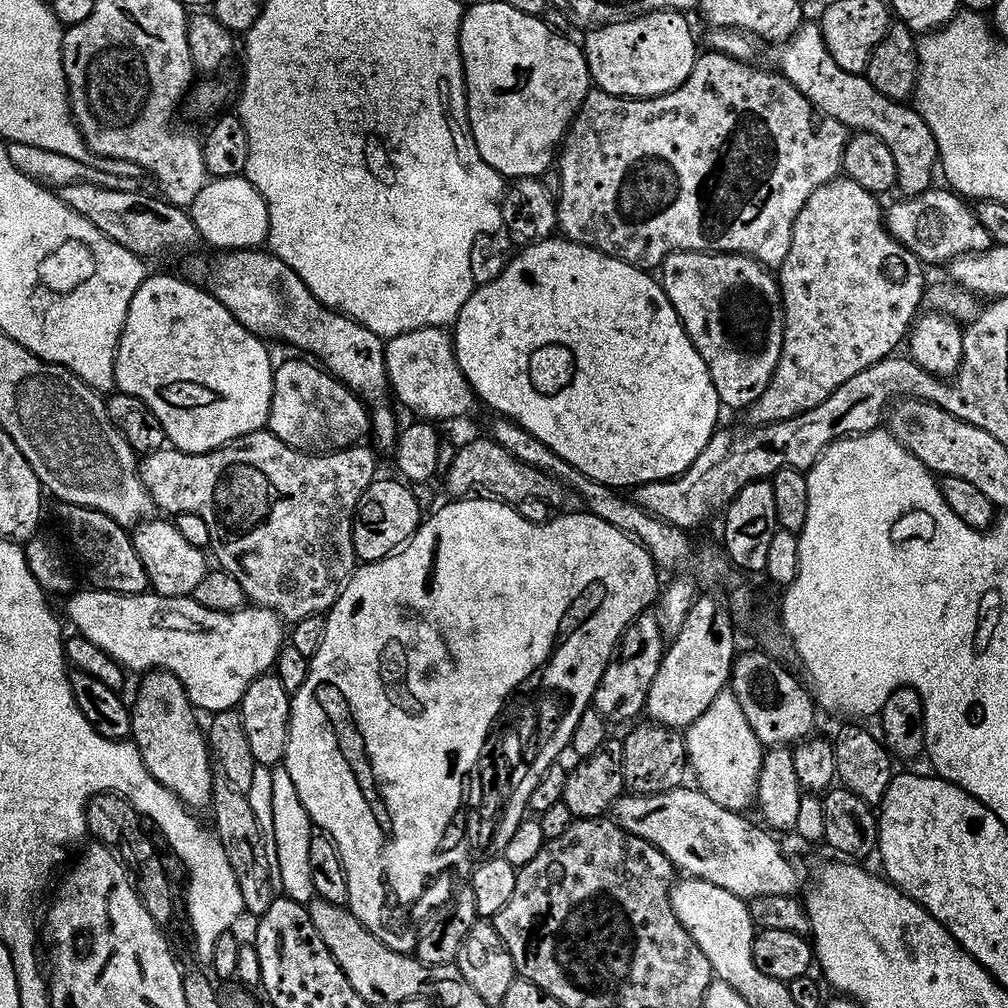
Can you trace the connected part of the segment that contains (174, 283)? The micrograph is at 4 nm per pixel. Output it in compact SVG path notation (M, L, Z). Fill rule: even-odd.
M175 274L149 275L130 306L130 314L126 318L126 326L120 339L120 348L116 352L116 388L125 396L141 400L156 415L164 431L165 441L175 451L184 452L188 456L208 456L212 452L219 452L222 448L243 441L244 437L261 431L269 423L272 415L272 393L276 391L276 378L268 348L269 345L265 341L250 330L246 330L246 326L242 326L242 322L238 322L238 318L234 318L234 314L230 314L230 310L226 310L226 306L222 306L222 302L218 302L218 298L214 298L210 293L187 284Z

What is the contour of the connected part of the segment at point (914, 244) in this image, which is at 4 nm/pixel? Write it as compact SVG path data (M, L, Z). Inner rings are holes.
M929 190L919 198L904 198L901 204L896 204L886 212L886 231L901 249L907 250L911 255L919 256L925 264L935 266L935 264L947 265L949 262L961 259L965 256L979 254L988 251L990 247L990 237L988 232L980 224L975 211L971 207L967 208L965 201L959 195L951 191L936 192Z

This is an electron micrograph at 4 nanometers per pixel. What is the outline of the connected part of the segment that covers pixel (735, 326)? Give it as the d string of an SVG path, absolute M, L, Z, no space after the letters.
M673 252L662 265L664 292L704 356L725 409L748 408L770 392L756 382L758 376L752 376L756 364L740 360L734 348L724 342L724 338L742 336L780 336L780 312L784 308L781 287L777 277L767 271L771 272L753 257L714 252Z

